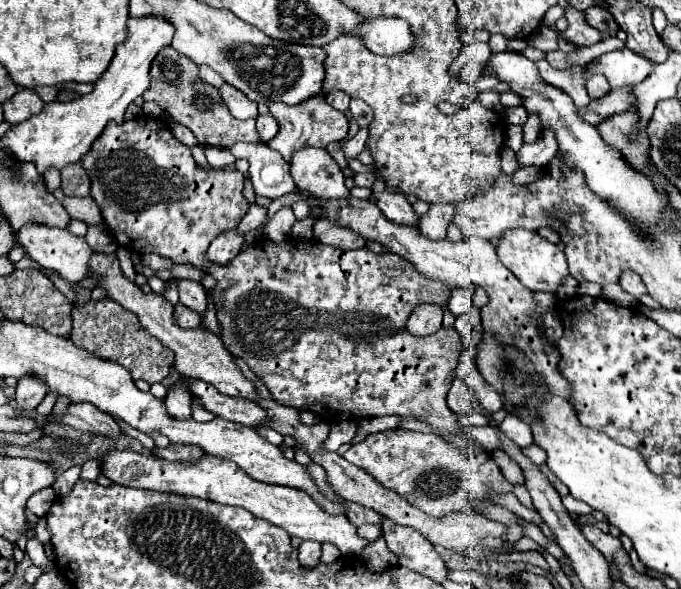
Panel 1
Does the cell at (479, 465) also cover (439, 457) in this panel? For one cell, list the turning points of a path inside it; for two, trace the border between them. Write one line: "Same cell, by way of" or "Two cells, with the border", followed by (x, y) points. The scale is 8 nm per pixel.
Same cell, by way of (475, 465)

